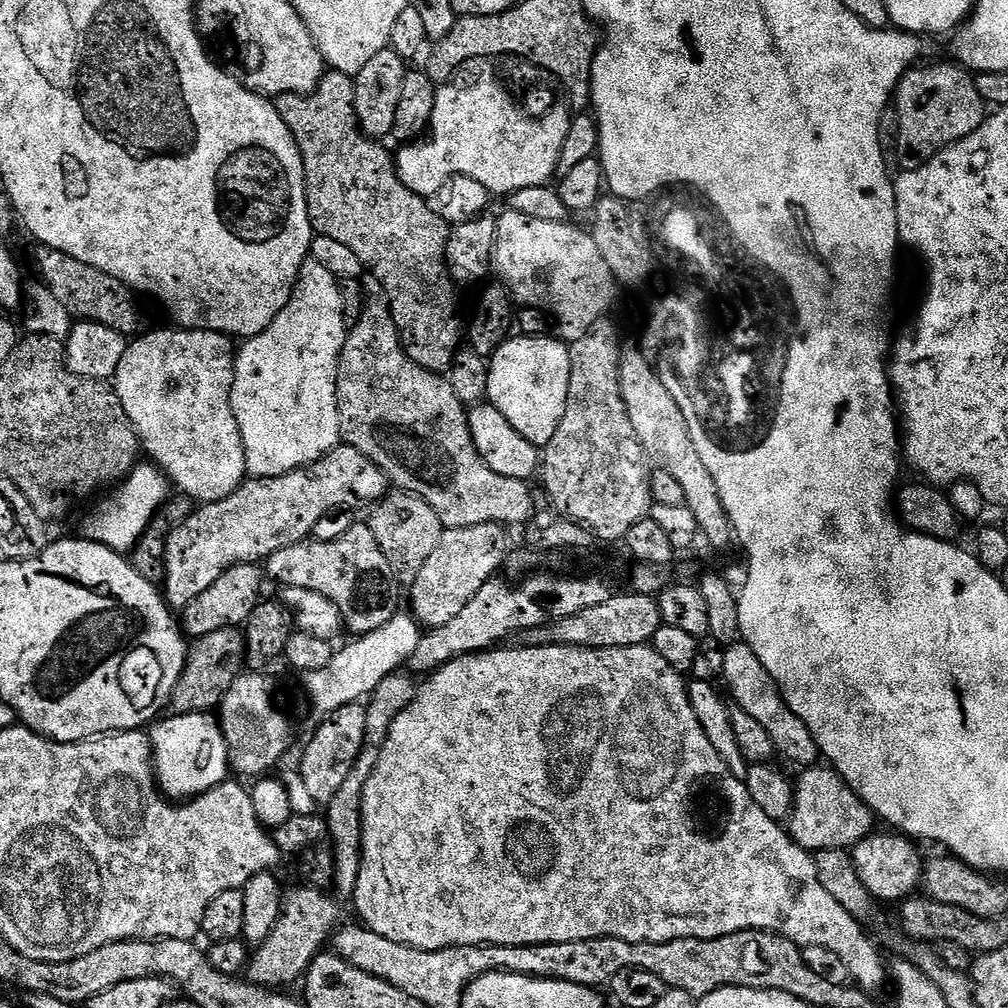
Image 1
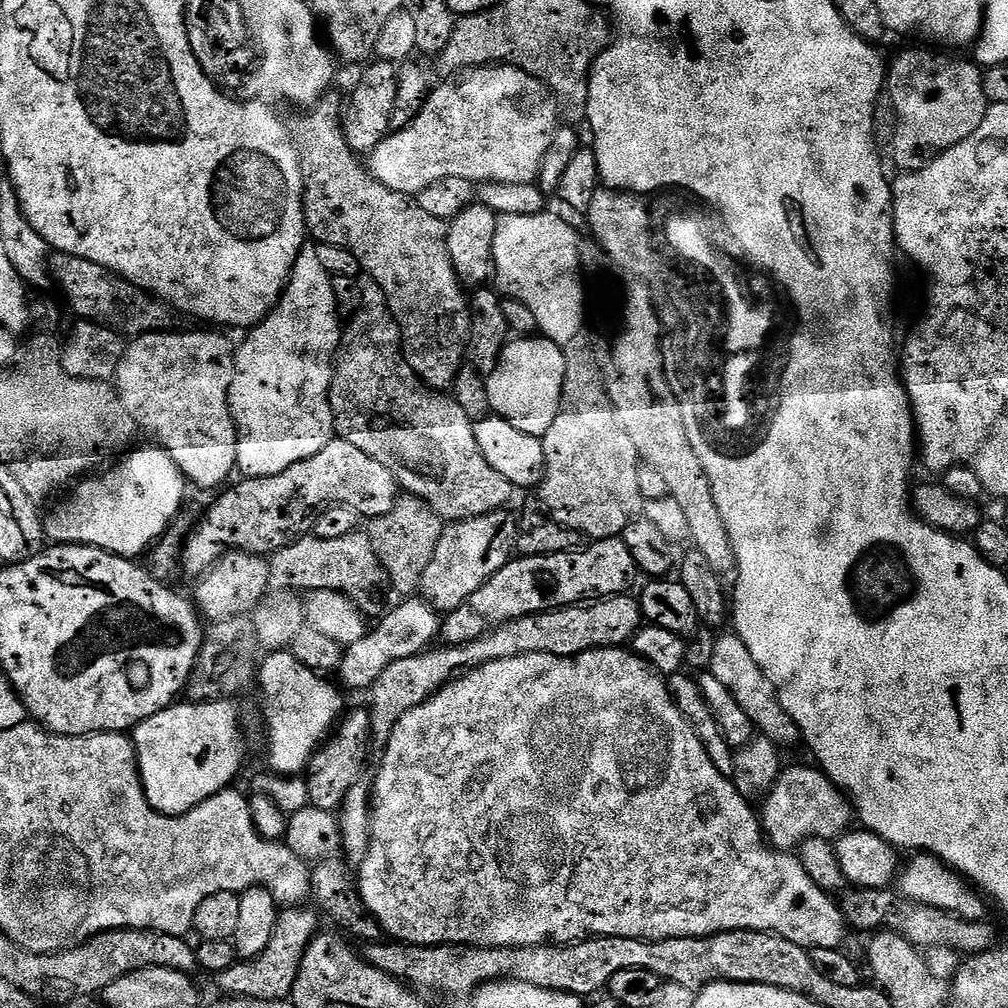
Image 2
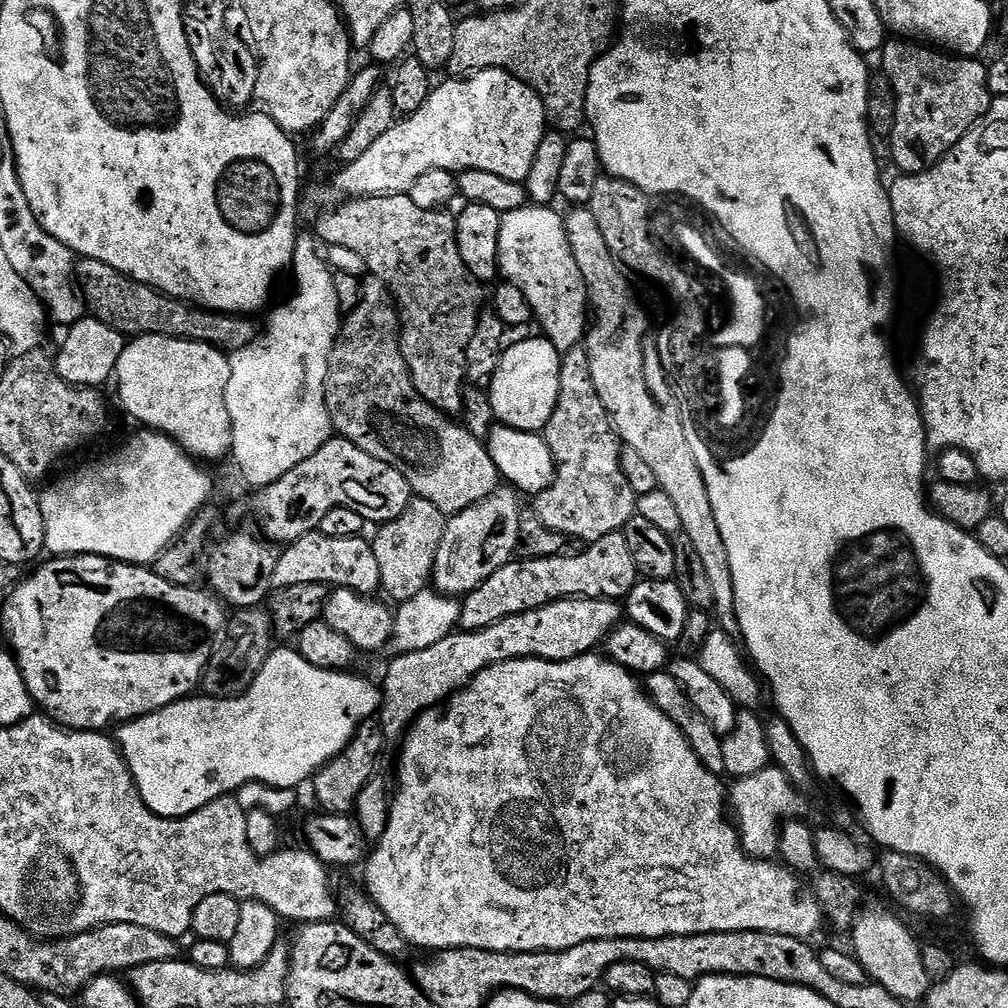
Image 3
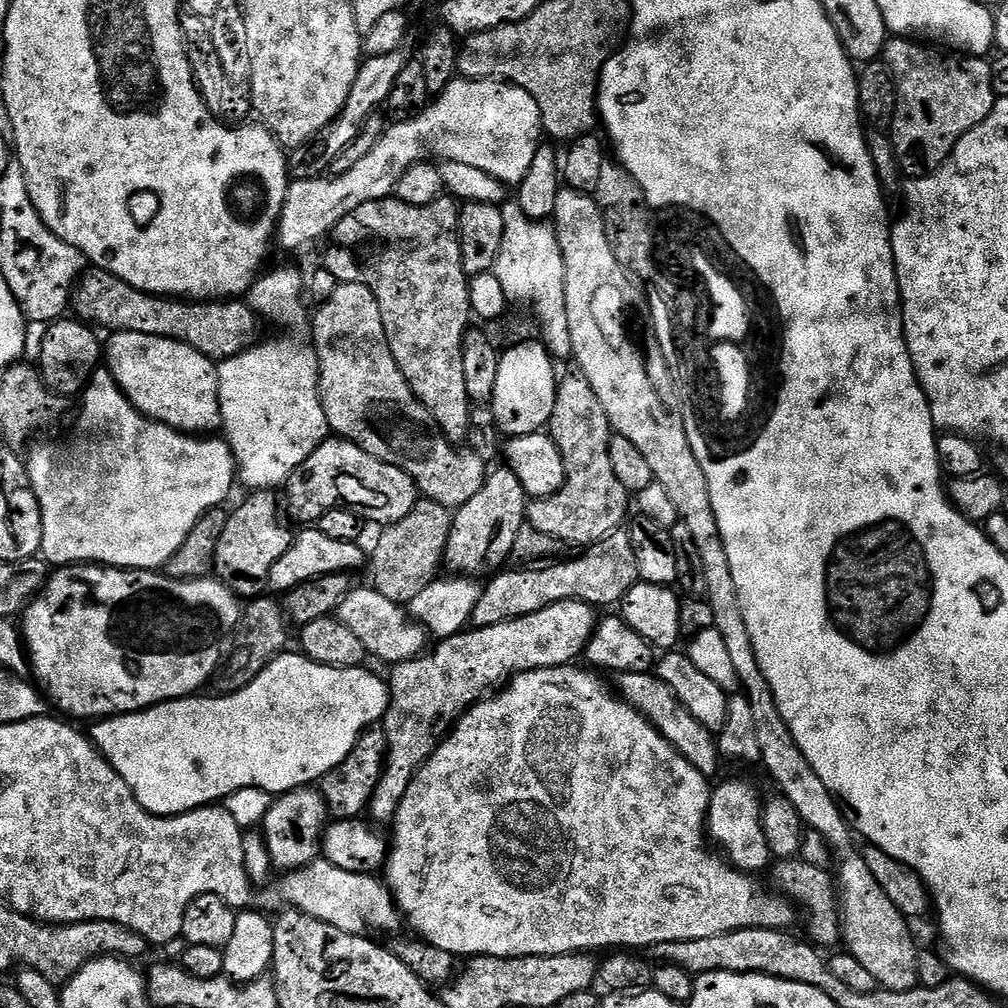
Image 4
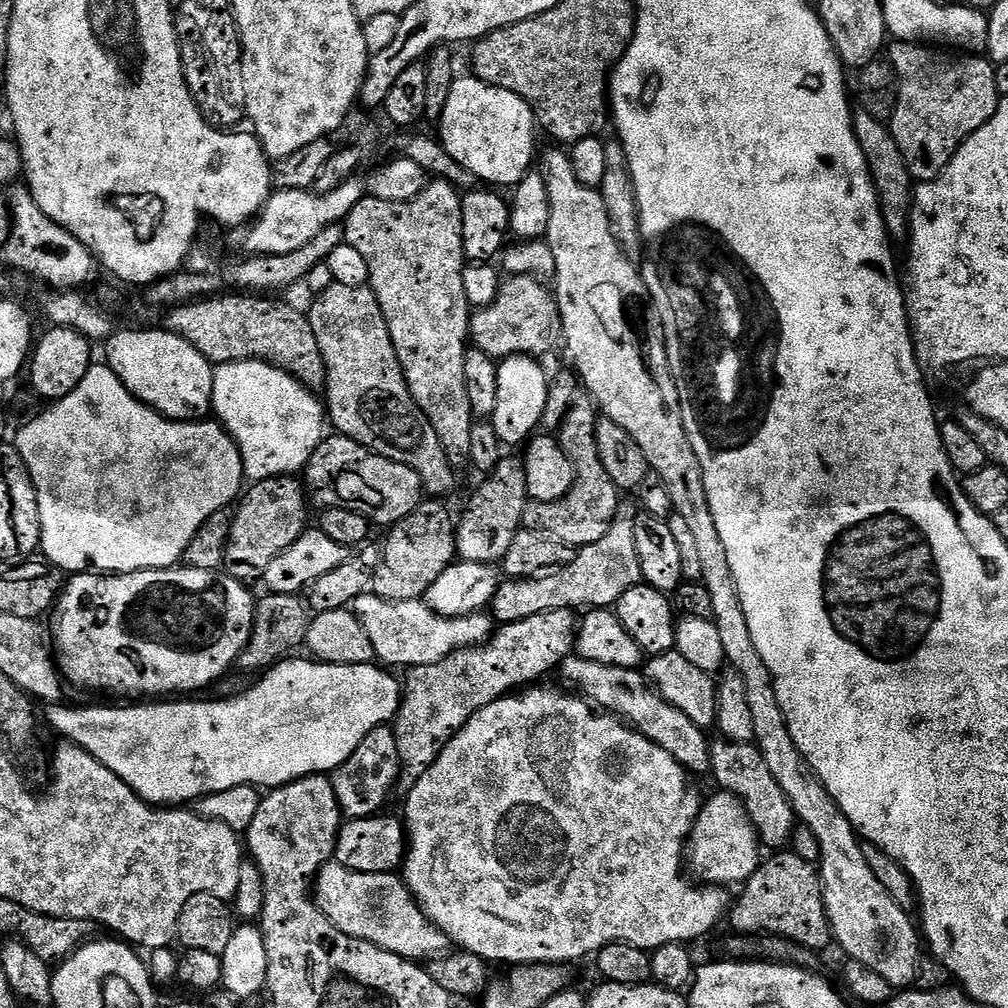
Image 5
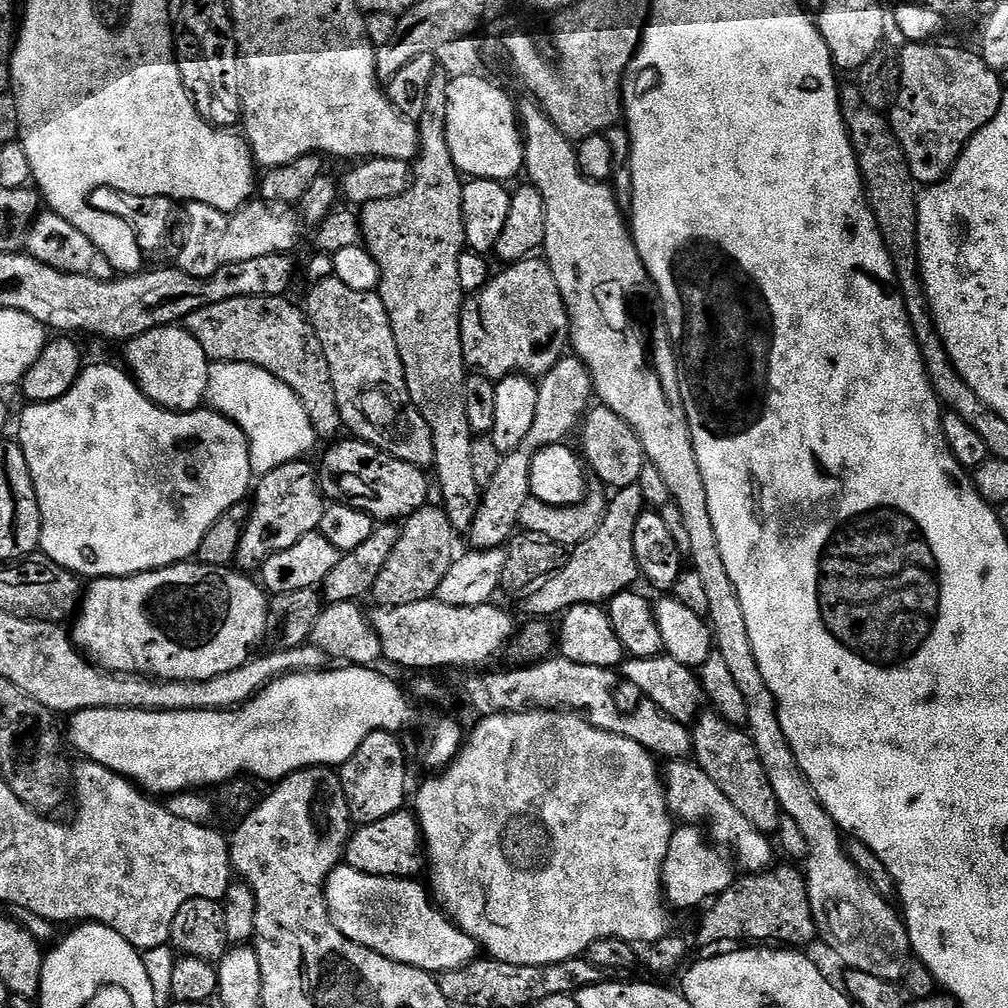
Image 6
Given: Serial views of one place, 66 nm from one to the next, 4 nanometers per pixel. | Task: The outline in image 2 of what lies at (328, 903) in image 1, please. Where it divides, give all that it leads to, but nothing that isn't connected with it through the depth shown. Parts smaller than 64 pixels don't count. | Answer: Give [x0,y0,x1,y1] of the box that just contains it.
[219,906,321,1000]

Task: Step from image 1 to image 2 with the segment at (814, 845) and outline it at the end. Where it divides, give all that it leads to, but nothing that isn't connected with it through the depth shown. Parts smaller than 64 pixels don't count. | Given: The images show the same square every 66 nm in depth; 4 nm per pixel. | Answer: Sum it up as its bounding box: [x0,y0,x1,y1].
[758,767,854,850]

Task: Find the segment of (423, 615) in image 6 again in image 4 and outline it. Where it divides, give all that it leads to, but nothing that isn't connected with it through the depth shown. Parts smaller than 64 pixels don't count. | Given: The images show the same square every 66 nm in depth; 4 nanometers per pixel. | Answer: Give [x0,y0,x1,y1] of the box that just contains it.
[338,586,426,666]

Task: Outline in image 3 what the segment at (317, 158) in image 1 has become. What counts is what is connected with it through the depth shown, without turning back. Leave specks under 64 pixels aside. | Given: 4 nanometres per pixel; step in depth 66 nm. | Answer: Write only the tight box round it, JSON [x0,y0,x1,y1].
[314,194,478,418]

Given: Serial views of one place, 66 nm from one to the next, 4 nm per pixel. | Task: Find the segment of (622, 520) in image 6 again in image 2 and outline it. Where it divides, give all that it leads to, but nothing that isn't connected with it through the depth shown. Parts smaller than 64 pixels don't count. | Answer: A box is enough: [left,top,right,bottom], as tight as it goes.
[439,536,638,646]

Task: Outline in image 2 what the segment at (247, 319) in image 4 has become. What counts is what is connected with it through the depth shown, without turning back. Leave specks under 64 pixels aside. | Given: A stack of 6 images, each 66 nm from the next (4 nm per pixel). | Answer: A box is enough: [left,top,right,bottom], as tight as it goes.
[50,252,174,338]

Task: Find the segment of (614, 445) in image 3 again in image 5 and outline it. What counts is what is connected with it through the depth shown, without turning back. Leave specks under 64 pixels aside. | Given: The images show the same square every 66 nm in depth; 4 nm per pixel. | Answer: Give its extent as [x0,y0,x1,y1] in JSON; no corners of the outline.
[523,398,622,550]

